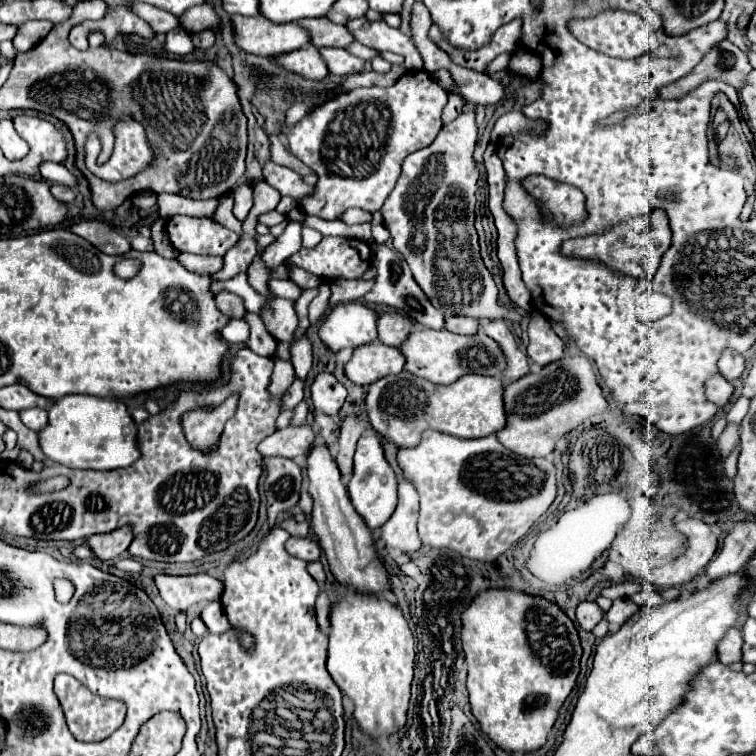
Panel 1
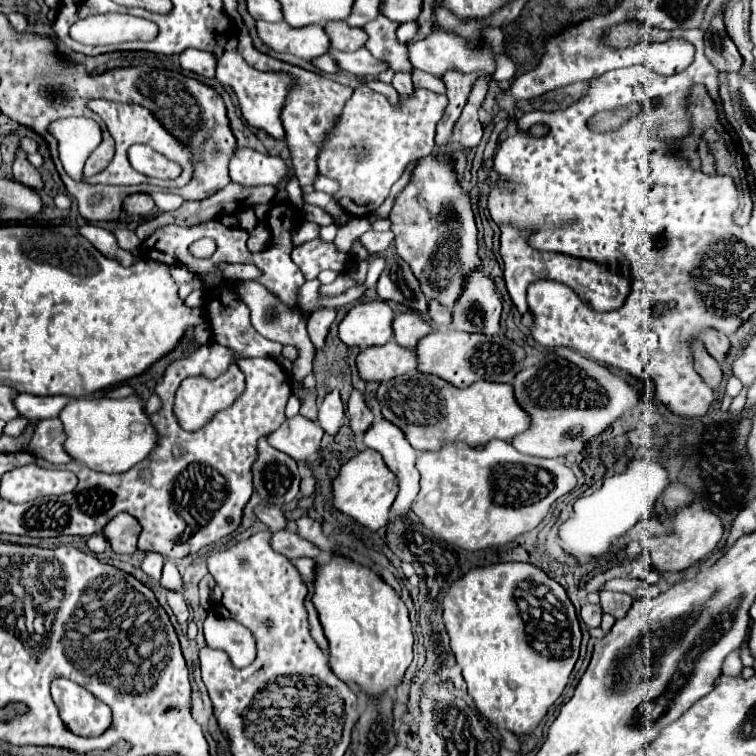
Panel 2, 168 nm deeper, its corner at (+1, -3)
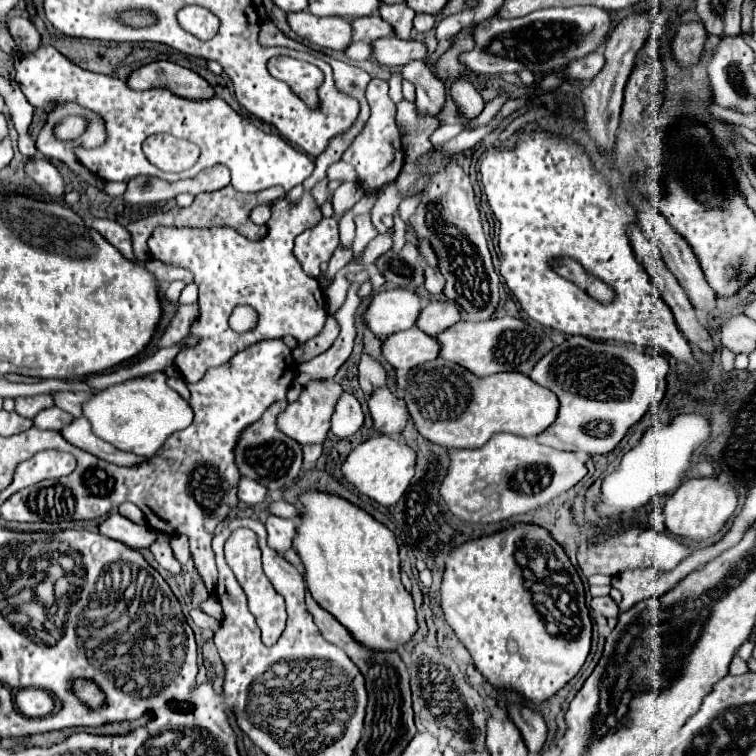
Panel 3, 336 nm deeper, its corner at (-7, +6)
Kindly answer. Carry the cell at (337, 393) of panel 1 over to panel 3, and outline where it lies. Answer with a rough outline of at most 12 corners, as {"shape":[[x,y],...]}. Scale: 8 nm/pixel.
{"shape":[[344,392],[332,414],[332,432],[348,438],[362,426],[360,402]]}

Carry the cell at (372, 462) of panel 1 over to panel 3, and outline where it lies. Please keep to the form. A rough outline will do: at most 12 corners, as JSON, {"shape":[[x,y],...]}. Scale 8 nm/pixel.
{"shape":[[390,436],[356,446],[342,476],[394,506],[414,476],[414,452]]}

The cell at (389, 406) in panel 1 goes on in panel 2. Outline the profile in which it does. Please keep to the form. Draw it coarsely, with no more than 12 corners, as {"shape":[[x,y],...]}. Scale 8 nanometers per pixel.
{"shape":[[412,371],[380,383],[382,415],[418,451],[482,449],[530,427],[508,383],[458,389]]}

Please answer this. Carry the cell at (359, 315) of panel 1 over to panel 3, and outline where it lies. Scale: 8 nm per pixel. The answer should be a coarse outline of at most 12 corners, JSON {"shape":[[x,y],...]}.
{"shape":[[406,288],[376,292],[362,314],[376,336],[414,326],[422,308]]}

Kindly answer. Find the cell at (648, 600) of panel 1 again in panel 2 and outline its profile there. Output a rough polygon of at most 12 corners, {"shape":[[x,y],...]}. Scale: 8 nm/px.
{"shape":[[600,591],[600,607],[622,619],[632,605],[628,593]]}

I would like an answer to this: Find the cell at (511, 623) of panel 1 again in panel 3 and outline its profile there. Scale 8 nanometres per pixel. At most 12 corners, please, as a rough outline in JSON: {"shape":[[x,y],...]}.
{"shape":[[518,524],[446,558],[476,670],[542,704],[590,652],[562,546]]}

